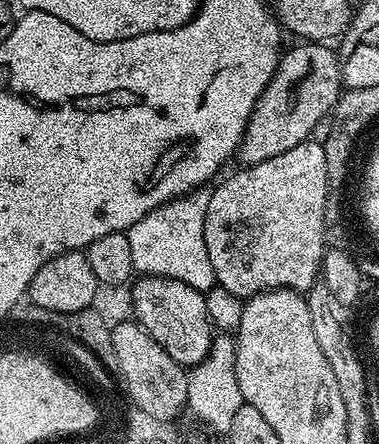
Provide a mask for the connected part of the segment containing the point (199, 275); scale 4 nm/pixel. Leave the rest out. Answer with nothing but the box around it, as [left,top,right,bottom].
[126,189,216,293]

